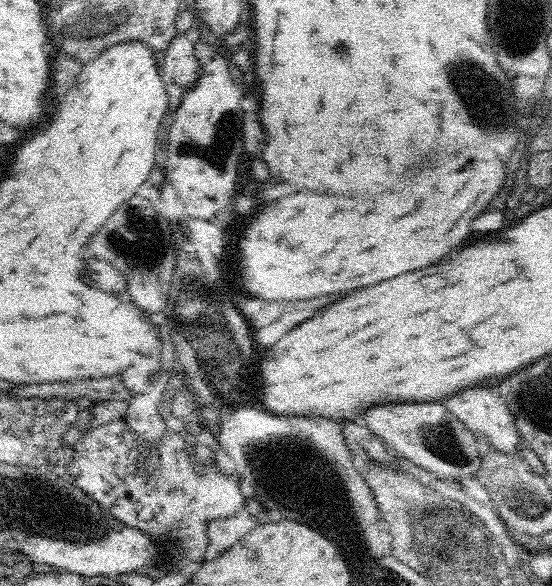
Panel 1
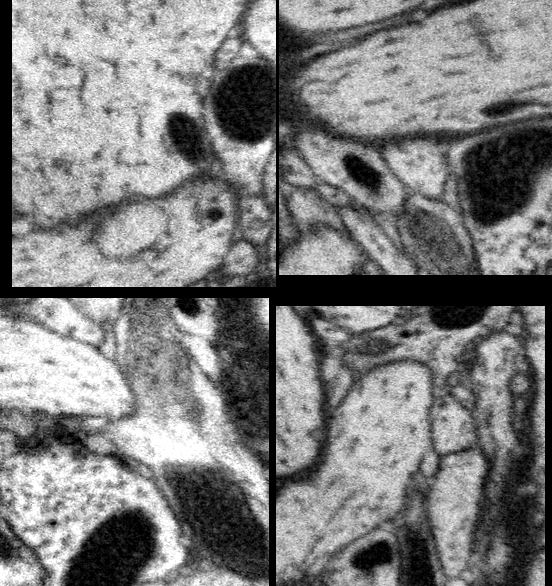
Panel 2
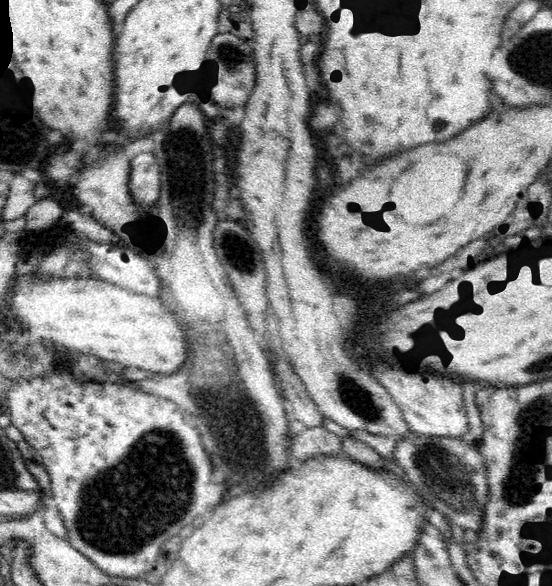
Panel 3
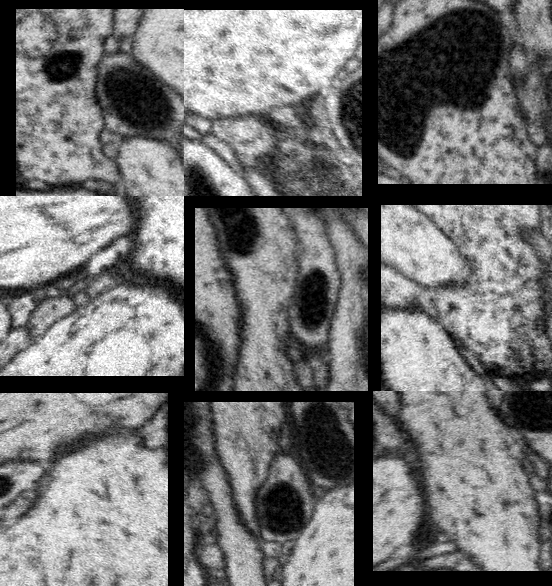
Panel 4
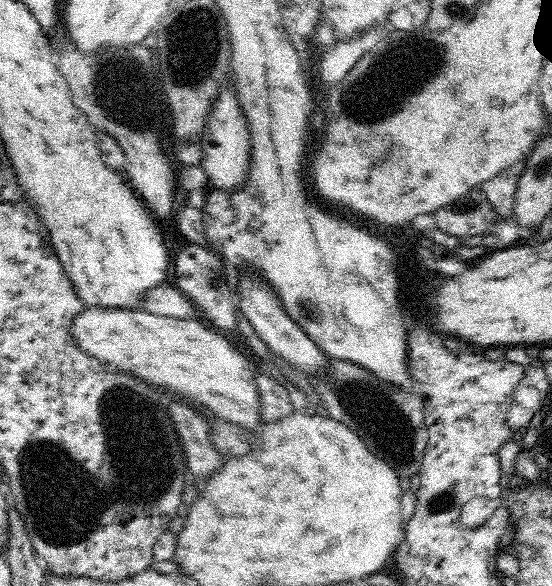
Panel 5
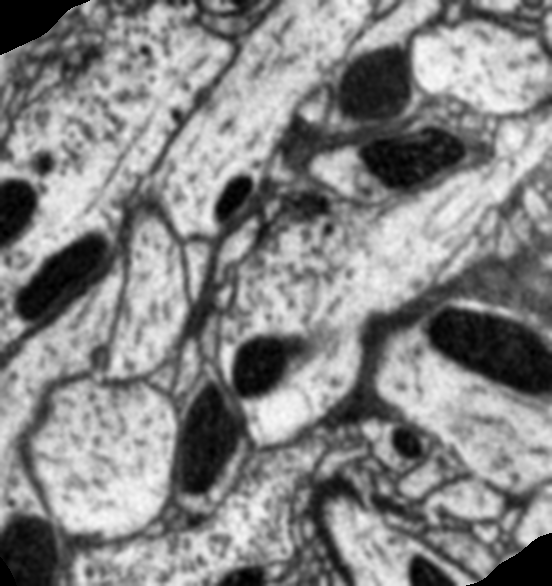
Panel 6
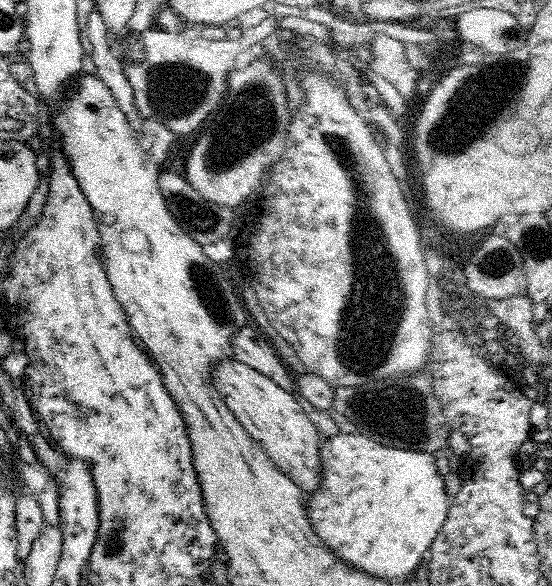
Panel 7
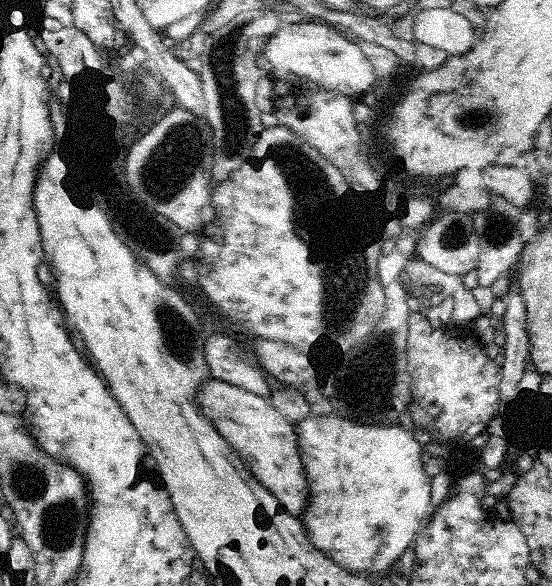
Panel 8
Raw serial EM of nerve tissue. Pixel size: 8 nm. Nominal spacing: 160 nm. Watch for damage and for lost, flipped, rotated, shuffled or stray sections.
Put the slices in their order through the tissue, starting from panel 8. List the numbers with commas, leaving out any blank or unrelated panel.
8, 7, 6, 5, 4, 3, 2, 1

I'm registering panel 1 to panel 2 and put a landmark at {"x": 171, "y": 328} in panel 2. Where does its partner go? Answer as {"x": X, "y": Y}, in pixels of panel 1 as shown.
{"x": 211, "y": 281}

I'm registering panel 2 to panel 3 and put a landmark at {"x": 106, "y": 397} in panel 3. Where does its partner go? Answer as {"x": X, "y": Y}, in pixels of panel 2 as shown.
{"x": 77, "y": 456}

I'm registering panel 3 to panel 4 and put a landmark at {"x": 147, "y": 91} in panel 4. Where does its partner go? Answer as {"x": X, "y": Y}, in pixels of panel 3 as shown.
{"x": 421, "y": 466}

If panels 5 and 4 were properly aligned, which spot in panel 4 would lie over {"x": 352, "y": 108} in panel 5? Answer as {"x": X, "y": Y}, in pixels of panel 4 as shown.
{"x": 128, "y": 412}

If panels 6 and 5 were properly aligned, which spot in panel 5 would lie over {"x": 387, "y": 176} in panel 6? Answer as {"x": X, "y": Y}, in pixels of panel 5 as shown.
{"x": 202, "y": 90}

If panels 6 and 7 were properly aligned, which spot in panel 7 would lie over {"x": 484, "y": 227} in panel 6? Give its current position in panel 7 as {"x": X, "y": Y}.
{"x": 351, "y": 66}

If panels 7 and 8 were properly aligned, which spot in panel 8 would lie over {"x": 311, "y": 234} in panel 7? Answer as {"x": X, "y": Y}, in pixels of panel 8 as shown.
{"x": 264, "y": 230}

